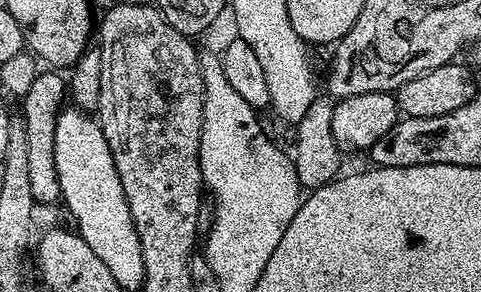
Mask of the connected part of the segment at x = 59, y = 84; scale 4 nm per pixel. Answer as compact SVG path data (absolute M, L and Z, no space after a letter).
M53 69L42 70L35 77L31 89L23 96L23 114L27 125L27 157L29 183L34 204L58 202L61 199L59 173L55 171L55 123L67 99L67 79Z

